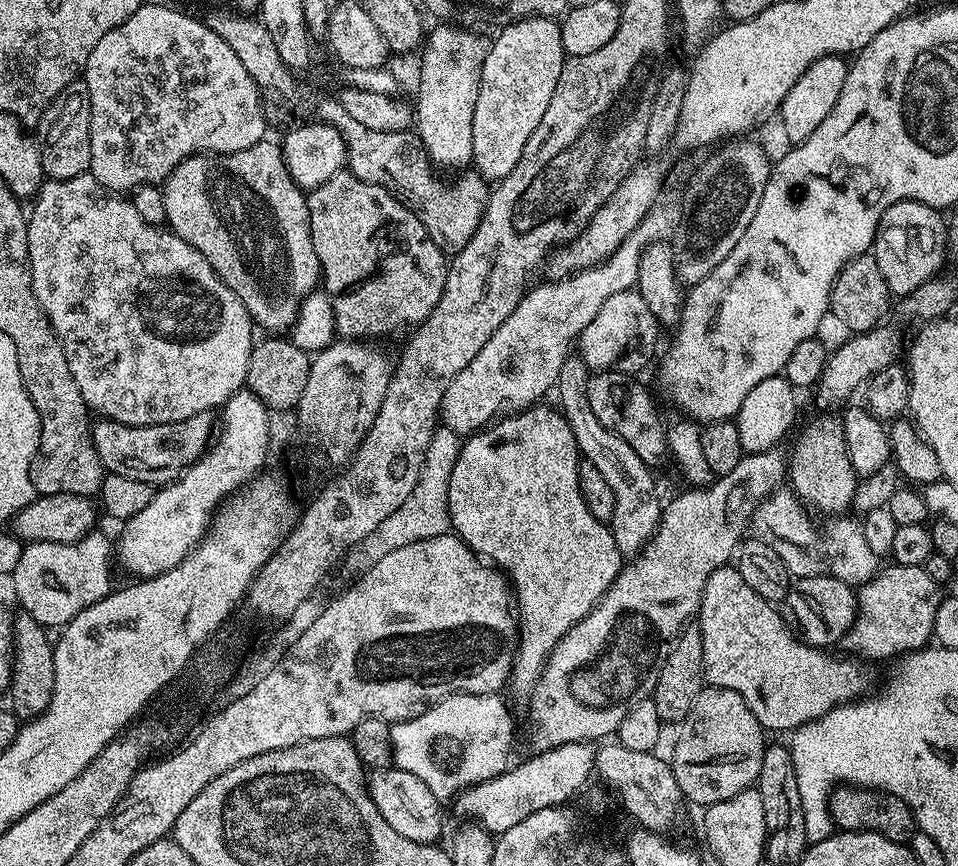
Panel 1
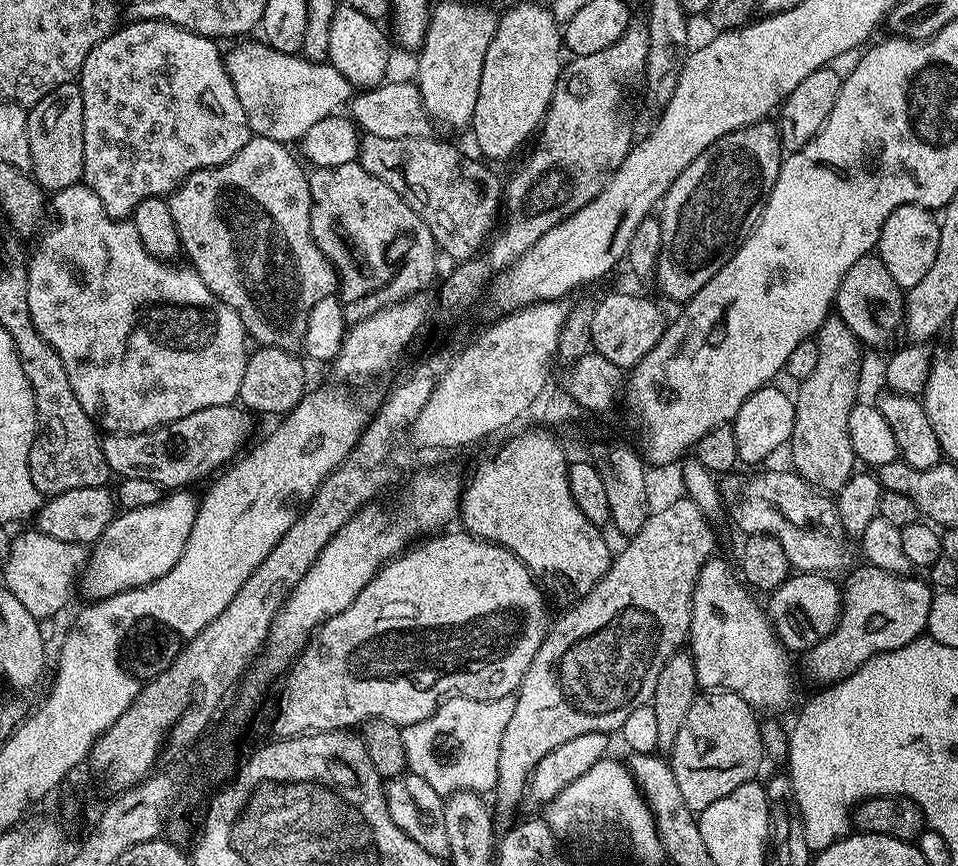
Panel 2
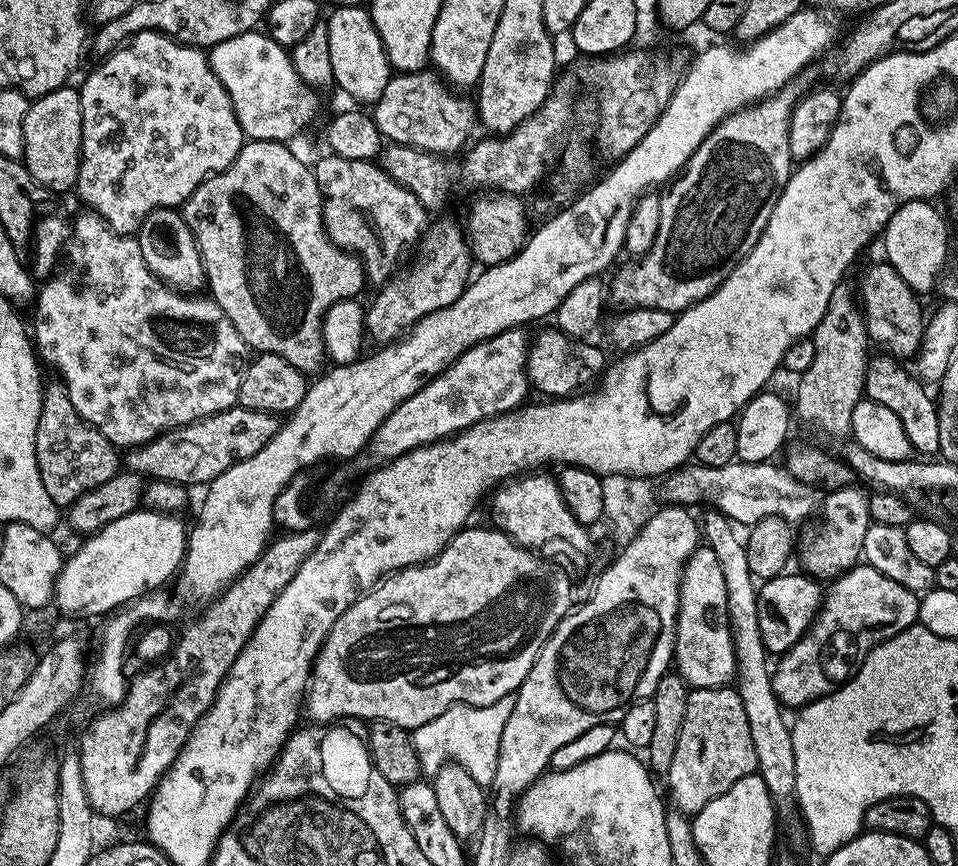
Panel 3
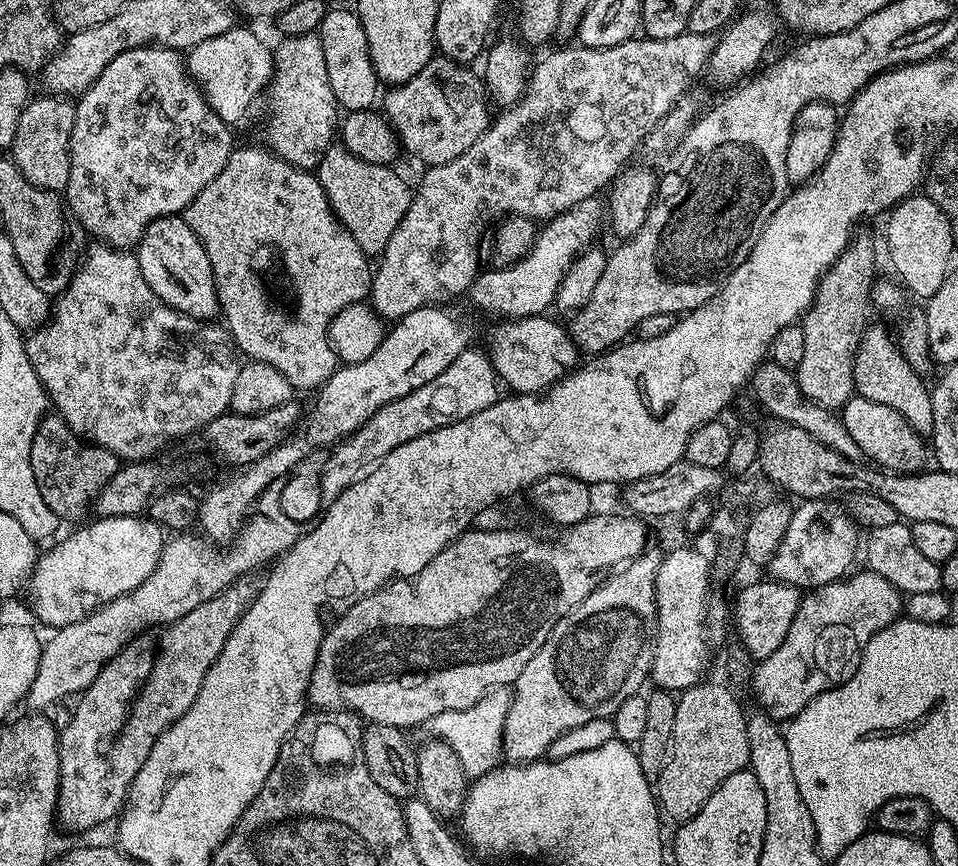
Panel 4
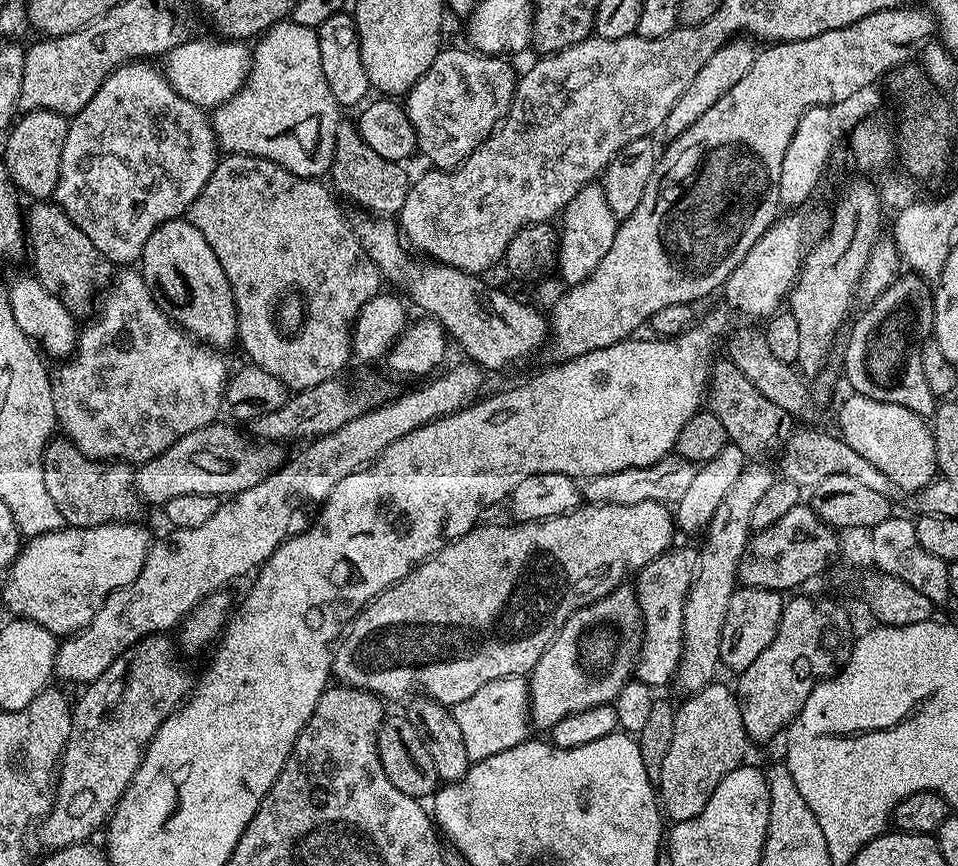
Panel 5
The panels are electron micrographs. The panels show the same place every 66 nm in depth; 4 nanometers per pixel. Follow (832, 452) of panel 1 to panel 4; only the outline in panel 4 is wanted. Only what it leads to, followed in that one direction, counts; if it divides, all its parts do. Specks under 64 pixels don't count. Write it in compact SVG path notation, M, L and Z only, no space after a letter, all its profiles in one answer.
M857 231L842 250L840 257L828 267L828 273L820 279L820 284L816 287L816 297L812 299L812 304L802 317L804 330L802 334L802 362L794 370L794 375L804 397L811 404L817 404L820 408L843 409L845 402L852 399L854 395L852 355L856 353L860 335L864 333L866 327L864 311L869 311L870 293L878 276L875 264L876 244L872 241L871 234Z

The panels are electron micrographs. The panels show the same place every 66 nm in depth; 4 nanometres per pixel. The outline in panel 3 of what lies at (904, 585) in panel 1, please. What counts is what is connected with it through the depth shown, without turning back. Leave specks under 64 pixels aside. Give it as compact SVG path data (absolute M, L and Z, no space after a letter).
M860 562L827 585L820 610L802 638L775 661L772 690L785 709L799 710L811 700L830 694L862 666L866 654L886 638L902 634L920 619L920 596L878 574L874 566Z

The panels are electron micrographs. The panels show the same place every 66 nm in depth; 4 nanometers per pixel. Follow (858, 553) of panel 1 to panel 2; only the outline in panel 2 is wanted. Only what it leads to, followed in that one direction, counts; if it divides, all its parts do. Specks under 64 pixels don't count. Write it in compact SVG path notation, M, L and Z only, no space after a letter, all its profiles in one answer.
M795 470L787 471L760 472L745 480L737 474L725 475L722 496L732 507L733 522L744 534L773 536L796 572L847 573L853 567L854 544L843 528L837 501L807 484Z

